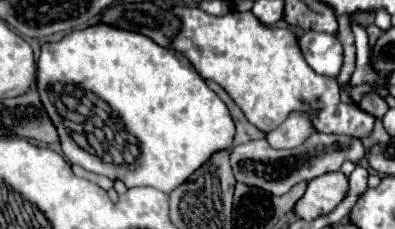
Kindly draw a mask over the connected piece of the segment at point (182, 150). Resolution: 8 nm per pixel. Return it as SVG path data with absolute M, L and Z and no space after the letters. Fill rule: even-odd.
M105 24L89 26L65 36L61 42L45 44L37 64L37 92L57 128L65 158L89 172L121 180L127 188L153 186L169 194L201 168L213 152L229 150L235 136L227 106L193 68L147 36ZM99 98L111 106L117 116L115 122L105 122L105 106L99 106Z

